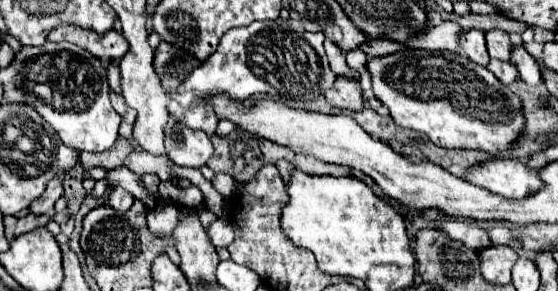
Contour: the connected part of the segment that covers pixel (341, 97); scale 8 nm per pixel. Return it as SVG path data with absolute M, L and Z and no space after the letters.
M337 78L335 86L327 90L325 94L327 102L331 106L337 106L341 110L363 110L363 98L361 98L361 86L357 80L347 80L347 78Z

